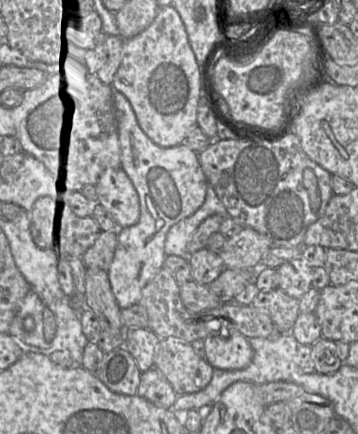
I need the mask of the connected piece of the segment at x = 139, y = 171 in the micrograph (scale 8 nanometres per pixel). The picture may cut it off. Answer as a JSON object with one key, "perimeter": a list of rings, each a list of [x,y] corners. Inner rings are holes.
{"perimeter":[[[113,89],[113,101],[117,117],[117,129],[121,149],[121,168],[135,187],[140,203],[140,218],[137,224],[118,228],[118,242],[114,258],[107,270],[115,299],[121,309],[139,303],[144,286],[163,268],[166,254],[165,239],[169,229],[177,222],[192,216],[204,203],[209,187],[201,168],[198,153],[184,144],[172,147],[156,145],[140,128],[135,113],[127,98]]]}

